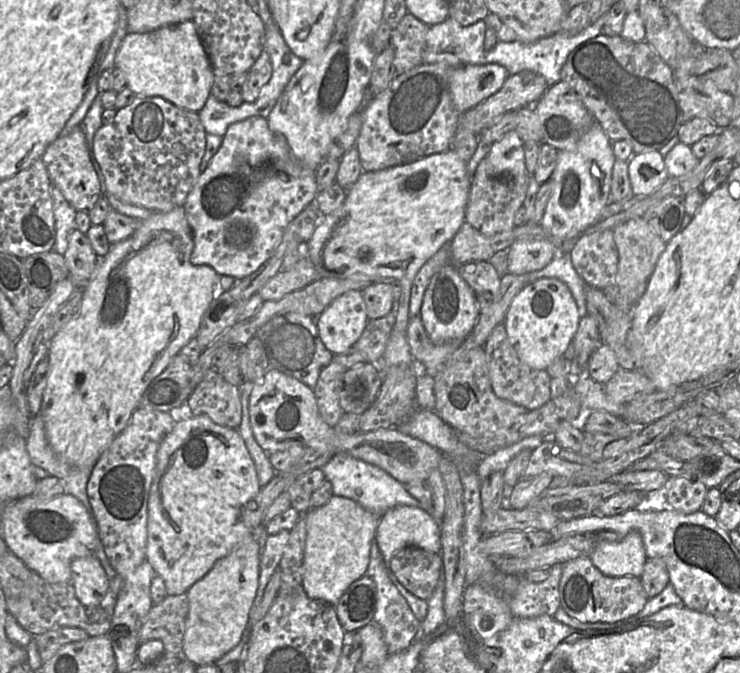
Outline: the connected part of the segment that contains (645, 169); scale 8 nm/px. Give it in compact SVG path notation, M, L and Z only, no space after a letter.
M656 150L633 156L628 171L634 196L654 192L670 177L664 157Z

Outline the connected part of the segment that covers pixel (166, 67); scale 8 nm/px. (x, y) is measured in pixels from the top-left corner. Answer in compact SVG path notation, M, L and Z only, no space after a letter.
M193 21L164 26L147 33L127 33L116 53L114 63L115 67L123 72L126 86L136 96L162 97L180 108L193 112L199 112L204 107L215 79L210 60Z

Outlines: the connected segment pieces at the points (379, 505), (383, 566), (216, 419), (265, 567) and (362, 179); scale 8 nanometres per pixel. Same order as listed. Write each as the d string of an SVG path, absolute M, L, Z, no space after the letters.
M336 453L321 468L325 478L332 483L334 495L355 500L362 507L379 517L398 505L423 508L422 504L408 492L405 484L393 478L382 468L349 454Z
M373 542L366 575L376 584L376 612L373 620L383 631L388 656L396 654L406 649L413 642L422 621L415 617L407 601L393 584L388 565L384 561L378 546Z
M215 368L191 392L187 405L193 416L207 415L214 423L236 430L240 426L242 407L238 386L227 382Z
M282 530L277 534L269 535L266 539L260 558L259 586L253 603L255 610L259 607L265 588L281 561L289 536L290 530Z
M452 148L408 164L362 172L358 180L346 189L347 196L342 206L332 214L322 217L306 243L307 256L321 277L343 279L364 275L373 283L390 284L398 281L402 294L398 301L393 331L406 332L410 320L409 303L413 280L423 264L442 245L450 242L465 222L470 187L468 165Z

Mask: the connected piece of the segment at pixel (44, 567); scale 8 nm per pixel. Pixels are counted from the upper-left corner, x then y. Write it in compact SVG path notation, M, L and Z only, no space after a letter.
M62 494L50 499L29 495L8 502L2 511L1 523L8 549L50 583L71 582L72 561L95 554L98 527L92 514L72 495Z

